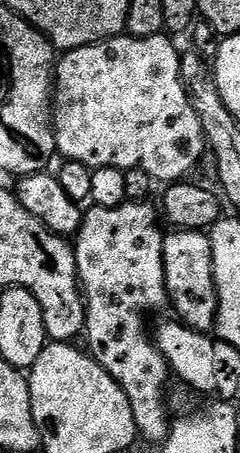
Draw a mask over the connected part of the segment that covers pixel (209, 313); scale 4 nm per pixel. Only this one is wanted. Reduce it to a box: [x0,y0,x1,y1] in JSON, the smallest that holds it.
[162,229,218,331]

